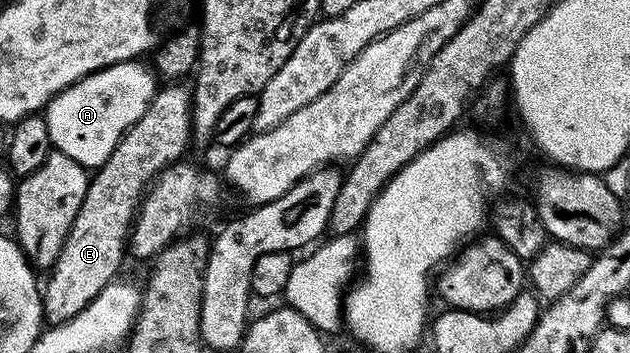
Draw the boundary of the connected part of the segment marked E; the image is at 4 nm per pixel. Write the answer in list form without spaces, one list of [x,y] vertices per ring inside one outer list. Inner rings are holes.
[[[169,82],[158,87],[144,114],[121,136],[121,141],[117,143],[107,162],[92,173],[83,206],[79,206],[79,214],[75,214],[75,222],[67,234],[63,250],[48,273],[49,281],[46,284],[44,281],[43,284],[41,306],[44,319],[50,325],[62,324],[75,318],[79,310],[86,308],[108,284],[118,279],[120,272],[117,271],[121,268],[121,259],[127,256],[133,221],[137,219],[137,209],[141,207],[149,185],[157,179],[161,171],[184,157],[181,155],[184,154],[185,147],[191,144],[192,134],[193,93],[190,85],[185,82]]]

